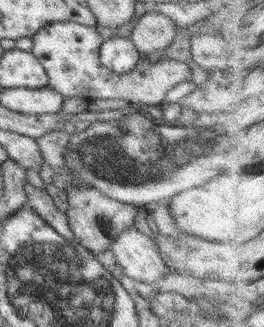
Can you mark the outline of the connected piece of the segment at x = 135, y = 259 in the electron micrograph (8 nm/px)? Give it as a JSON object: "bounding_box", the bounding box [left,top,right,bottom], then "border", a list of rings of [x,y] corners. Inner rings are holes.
{"bounding_box":[110,226,167,284],"border":[[[135,226],[125,228],[112,241],[110,250],[124,275],[137,281],[153,284],[167,273],[154,238],[143,235]]]}

